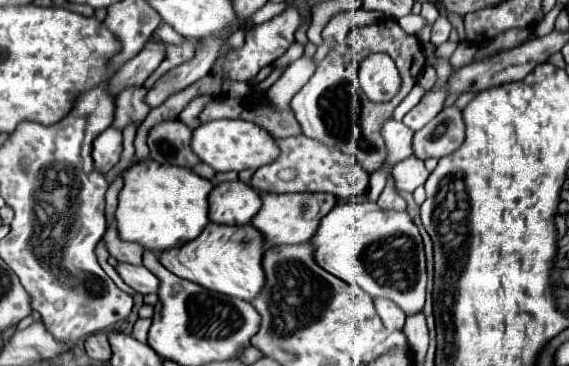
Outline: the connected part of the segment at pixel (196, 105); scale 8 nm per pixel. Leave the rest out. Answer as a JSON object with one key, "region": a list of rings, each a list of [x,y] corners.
{"region":[[[198,96],[198,98],[194,98],[194,100],[180,112],[178,118],[180,118],[186,126],[190,126],[193,130],[196,129],[200,126],[198,116],[200,112],[202,112],[202,108],[204,108],[210,100],[212,100],[212,96]]]}

